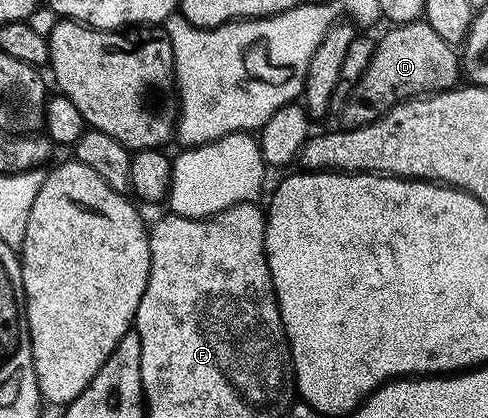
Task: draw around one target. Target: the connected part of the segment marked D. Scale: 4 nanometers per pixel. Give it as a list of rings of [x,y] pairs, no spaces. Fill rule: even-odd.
[[[416,21],[391,25],[388,28],[383,36],[378,36],[375,52],[365,69],[365,73],[361,73],[361,77],[347,95],[347,104],[341,109],[344,128],[364,127],[380,119],[396,103],[403,103],[407,99],[436,95],[439,91],[451,91],[454,87],[460,86],[460,52],[452,44],[445,42],[430,25],[425,21]]]

